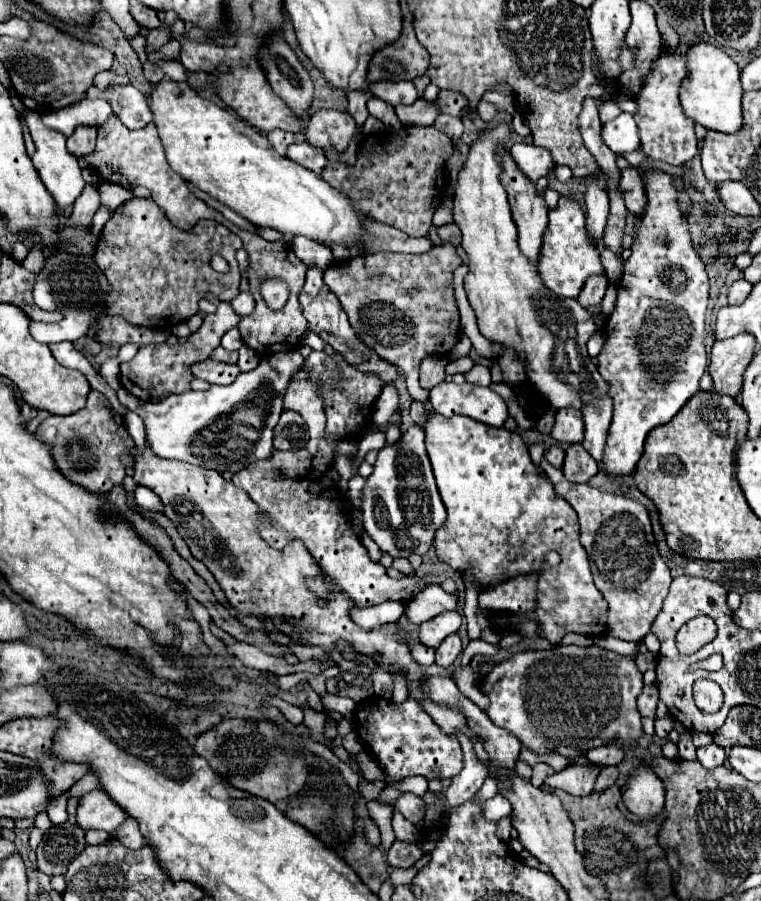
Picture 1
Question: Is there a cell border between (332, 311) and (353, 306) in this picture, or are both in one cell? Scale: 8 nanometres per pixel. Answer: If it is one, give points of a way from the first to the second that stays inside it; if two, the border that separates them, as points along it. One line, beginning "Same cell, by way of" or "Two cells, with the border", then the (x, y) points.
Two cells, with the border (325, 271), (325, 283), (340, 300), (340, 304), (348, 315), (352, 328), (365, 342), (365, 345), (372, 347), (379, 355)

